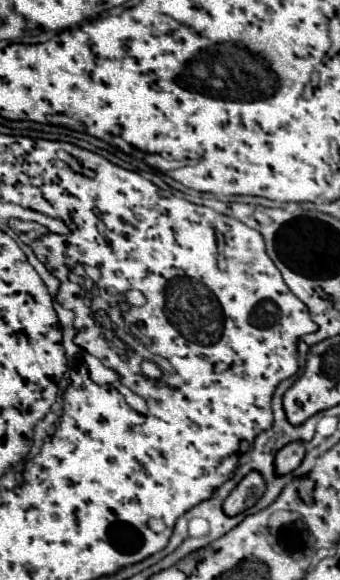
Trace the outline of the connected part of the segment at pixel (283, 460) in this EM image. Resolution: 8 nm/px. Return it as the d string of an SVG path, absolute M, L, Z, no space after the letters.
M298 441L292 445L286 445L276 453L276 459L274 459L276 475L292 473L302 463L302 459L304 459L304 445L300 445Z

